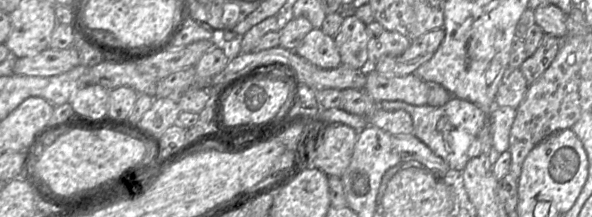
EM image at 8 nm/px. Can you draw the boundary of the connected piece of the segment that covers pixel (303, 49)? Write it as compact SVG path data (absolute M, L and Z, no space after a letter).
M313 28L304 37L295 52L322 69L334 69L342 65L334 38L325 34L321 28Z

